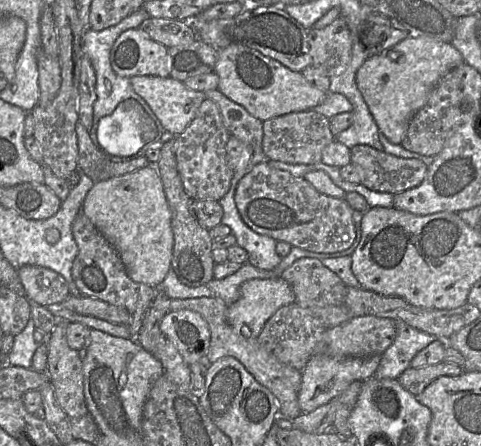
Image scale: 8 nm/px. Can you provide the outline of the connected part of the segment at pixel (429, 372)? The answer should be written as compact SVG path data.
M443 362L421 368L408 368L397 379L400 385L413 396L421 394L425 388L440 377L457 377L465 372L464 368Z

